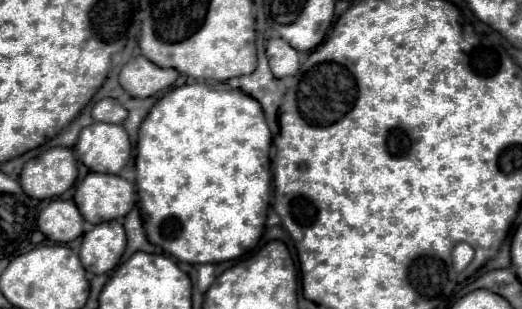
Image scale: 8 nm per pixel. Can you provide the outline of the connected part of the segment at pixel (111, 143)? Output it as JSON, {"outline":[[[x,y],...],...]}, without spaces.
{"outline":[[[92,123],[80,131],[74,155],[94,173],[120,173],[132,147],[122,125]]]}

